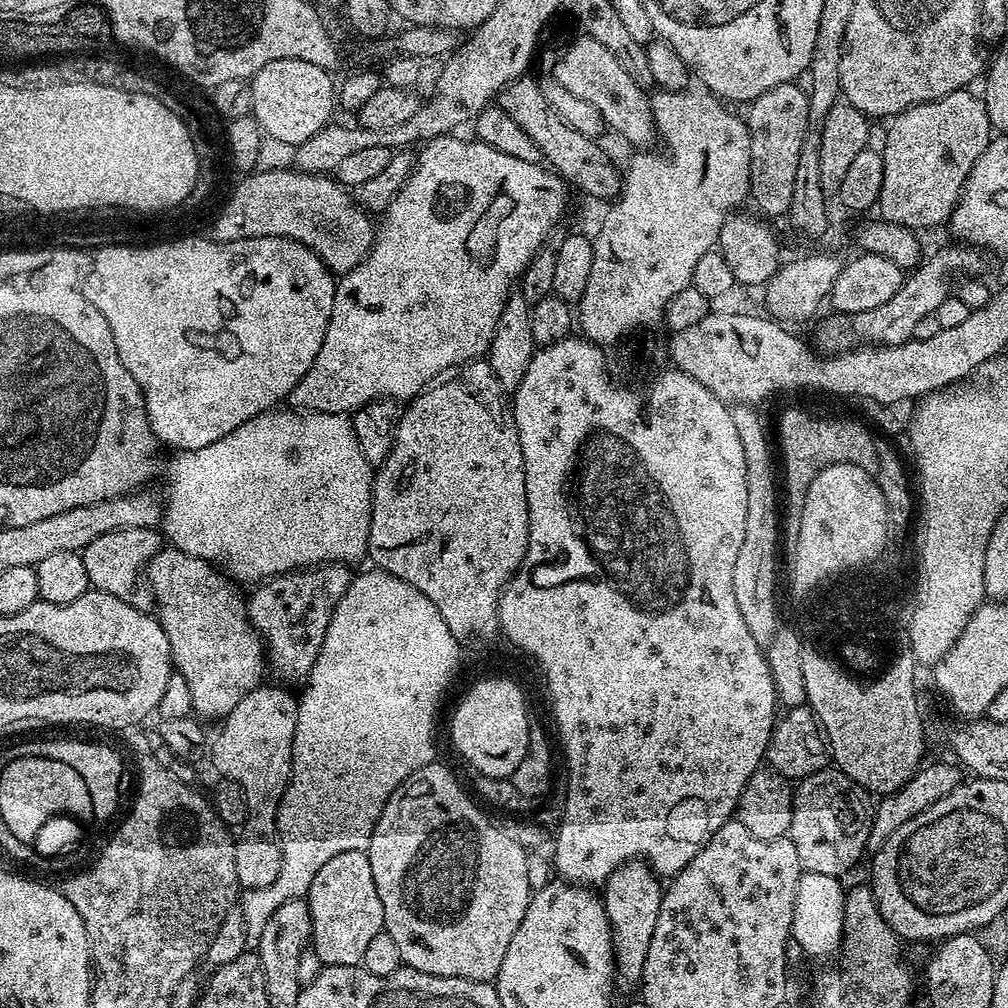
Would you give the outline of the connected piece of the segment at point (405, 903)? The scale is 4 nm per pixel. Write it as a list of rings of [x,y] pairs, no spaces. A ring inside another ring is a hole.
[[[440,763],[422,766],[396,787],[368,843],[370,870],[374,870],[374,886],[378,886],[378,898],[382,898],[384,907],[384,931],[394,938],[409,968],[422,974],[492,982],[522,914],[526,914],[529,853],[507,838],[499,823],[488,821],[480,804],[464,793],[455,774]]]

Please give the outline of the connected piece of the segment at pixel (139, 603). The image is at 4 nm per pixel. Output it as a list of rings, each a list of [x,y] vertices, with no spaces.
[[[119,528],[110,534],[102,534],[102,538],[94,538],[94,542],[82,550],[89,585],[107,596],[123,598],[139,612],[151,613],[154,608],[151,591],[136,592],[136,579],[139,576],[141,579],[142,569],[161,547],[162,536],[156,528]]]

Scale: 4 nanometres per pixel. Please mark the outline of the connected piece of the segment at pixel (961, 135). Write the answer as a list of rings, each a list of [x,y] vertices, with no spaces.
[[[960,89],[929,103],[915,104],[889,121],[886,148],[881,154],[882,190],[877,200],[882,220],[921,230],[951,219],[974,162],[992,139],[984,101],[971,92]]]

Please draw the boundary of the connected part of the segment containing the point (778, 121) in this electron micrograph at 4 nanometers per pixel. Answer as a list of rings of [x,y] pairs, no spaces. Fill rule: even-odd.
[[[794,82],[779,84],[757,96],[749,108],[752,109],[746,115],[746,123],[752,151],[750,200],[766,215],[783,217],[790,210],[790,198],[794,198],[798,154],[802,154],[804,135],[810,131],[808,94],[803,93]]]

